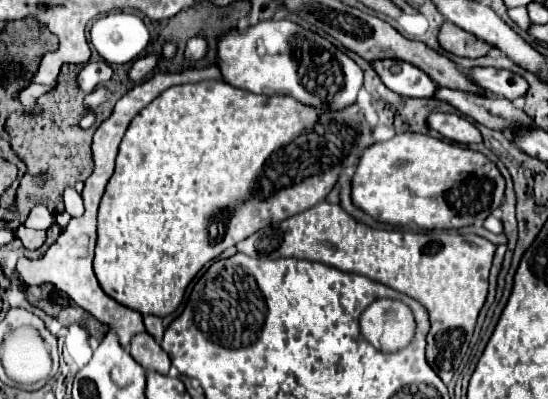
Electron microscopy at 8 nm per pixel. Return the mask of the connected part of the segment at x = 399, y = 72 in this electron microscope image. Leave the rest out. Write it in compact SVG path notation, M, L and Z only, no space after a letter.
M377 59L371 61L373 71L381 77L381 81L395 93L403 97L433 97L437 85L425 75L421 69L411 63L397 59Z

